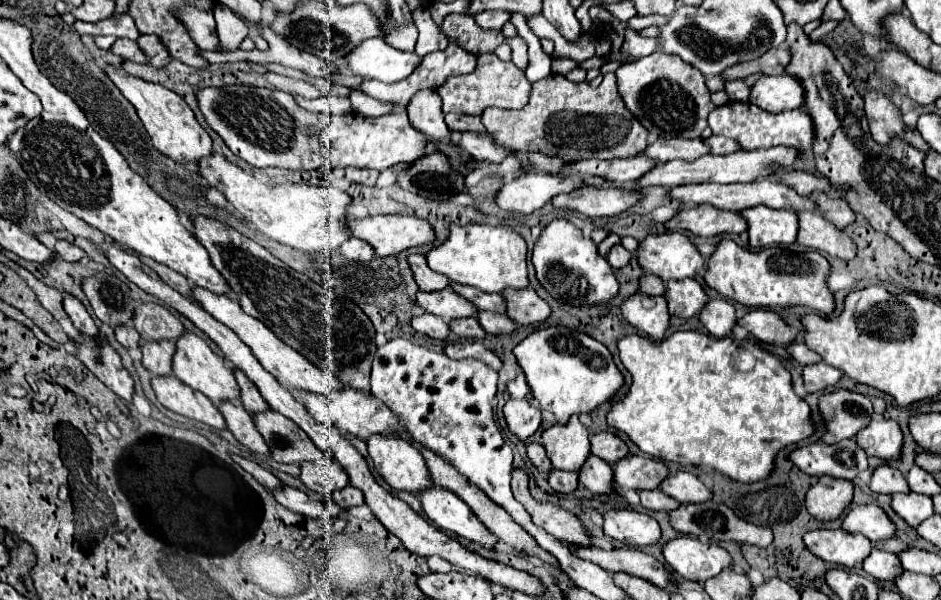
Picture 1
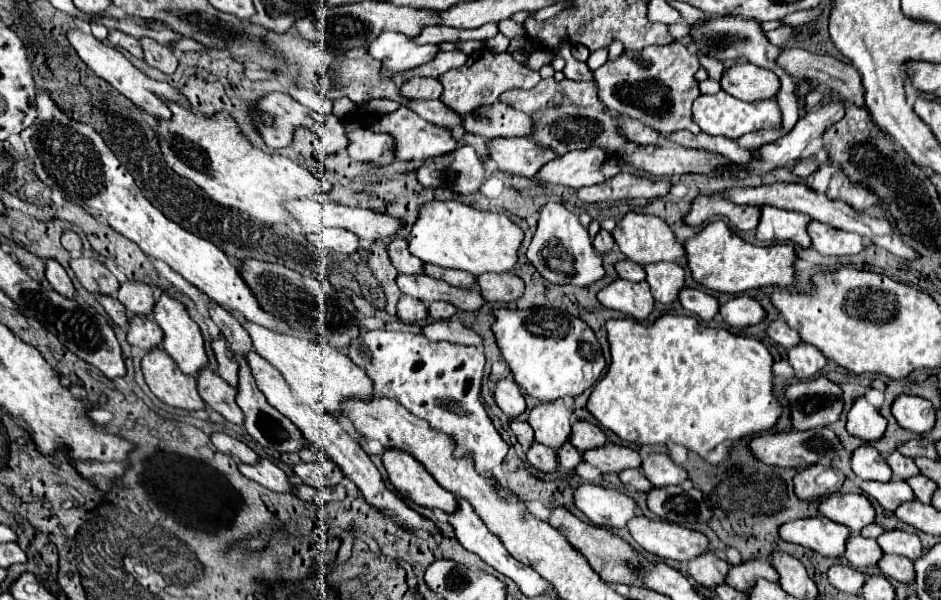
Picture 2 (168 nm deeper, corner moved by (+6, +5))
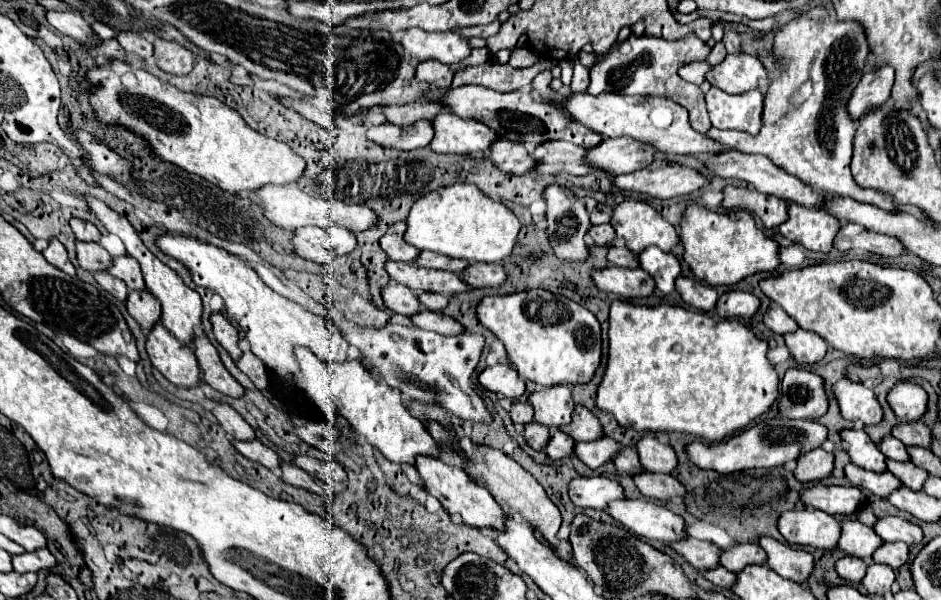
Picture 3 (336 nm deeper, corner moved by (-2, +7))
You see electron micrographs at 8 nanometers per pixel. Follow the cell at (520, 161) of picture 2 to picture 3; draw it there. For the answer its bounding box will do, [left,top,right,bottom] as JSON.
[536,142,598,176]

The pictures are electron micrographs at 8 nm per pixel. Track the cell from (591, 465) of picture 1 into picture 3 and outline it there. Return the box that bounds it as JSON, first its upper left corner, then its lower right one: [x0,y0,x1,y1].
[544,430,574,460]

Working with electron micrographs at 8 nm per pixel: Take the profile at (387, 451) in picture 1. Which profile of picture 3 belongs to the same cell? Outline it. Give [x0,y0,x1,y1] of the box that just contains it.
[416,456,506,530]

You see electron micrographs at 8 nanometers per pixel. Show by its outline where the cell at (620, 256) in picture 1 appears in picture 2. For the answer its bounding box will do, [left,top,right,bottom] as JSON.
[594,230,614,254]

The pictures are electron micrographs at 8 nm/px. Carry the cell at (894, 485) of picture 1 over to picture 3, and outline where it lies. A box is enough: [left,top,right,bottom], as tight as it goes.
[840,430,886,472]

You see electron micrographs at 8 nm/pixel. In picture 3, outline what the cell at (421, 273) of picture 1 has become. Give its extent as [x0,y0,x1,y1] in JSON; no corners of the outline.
[380,222,418,262]

